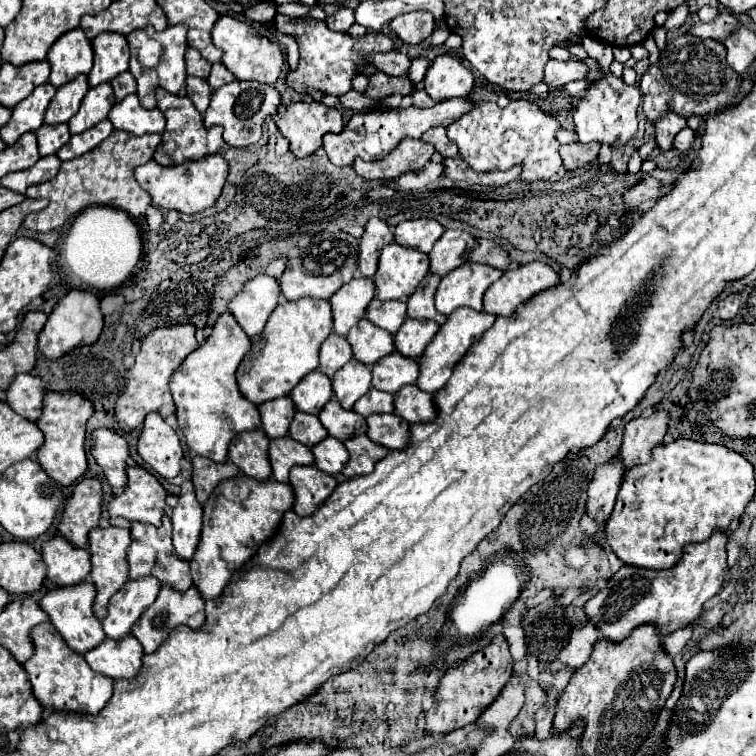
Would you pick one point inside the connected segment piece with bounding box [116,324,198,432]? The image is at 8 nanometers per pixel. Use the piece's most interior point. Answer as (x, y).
(163, 350)

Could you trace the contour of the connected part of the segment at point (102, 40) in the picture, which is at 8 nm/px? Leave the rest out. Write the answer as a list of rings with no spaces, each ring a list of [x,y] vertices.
[[[116,32],[100,34],[92,40],[92,50],[94,50],[94,66],[88,72],[90,86],[110,82],[120,72],[128,70],[130,52],[128,52],[126,36]]]

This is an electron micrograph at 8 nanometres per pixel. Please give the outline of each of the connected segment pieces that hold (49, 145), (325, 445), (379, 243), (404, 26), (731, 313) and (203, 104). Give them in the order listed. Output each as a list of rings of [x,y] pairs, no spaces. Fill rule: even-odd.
[[[42,124],[42,128],[38,128],[34,134],[38,138],[40,156],[56,154],[70,140],[70,132],[68,132],[66,124],[58,124],[58,126]]]
[[[326,436],[322,442],[314,444],[312,454],[314,454],[314,464],[326,474],[342,472],[344,464],[348,462],[348,450],[340,440],[332,436]]]
[[[370,218],[364,226],[364,234],[358,246],[358,270],[362,276],[372,278],[378,268],[380,250],[392,242],[392,232],[388,224],[380,218]]]
[[[424,10],[408,12],[396,16],[390,22],[390,28],[404,44],[420,44],[434,32],[434,16]]]
[[[732,294],[732,296],[718,302],[718,318],[720,320],[736,318],[738,310],[740,310],[740,296],[738,294]]]
[[[188,76],[188,80],[186,80],[186,94],[194,102],[196,110],[200,114],[204,114],[206,108],[208,108],[208,104],[210,104],[210,96],[212,96],[212,90],[210,90],[208,82],[200,80],[200,78]]]

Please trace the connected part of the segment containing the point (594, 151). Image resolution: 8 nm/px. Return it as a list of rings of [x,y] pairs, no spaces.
[[[572,142],[572,144],[562,144],[558,152],[564,162],[564,168],[568,172],[574,172],[578,168],[584,168],[586,164],[592,164],[598,158],[598,150],[600,150],[600,144]]]

